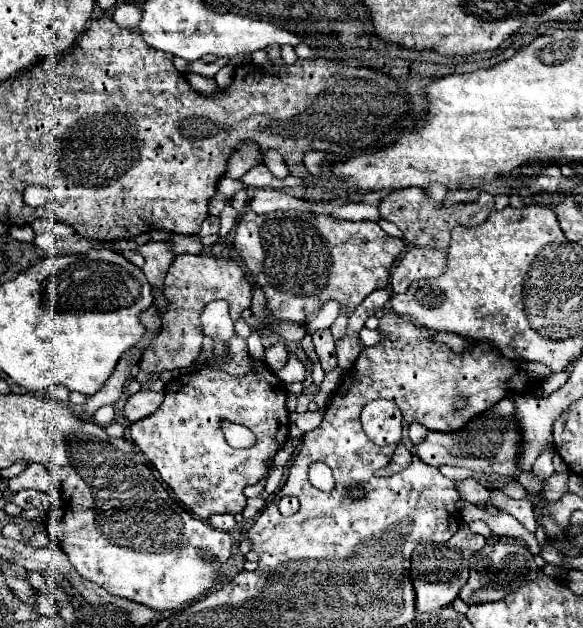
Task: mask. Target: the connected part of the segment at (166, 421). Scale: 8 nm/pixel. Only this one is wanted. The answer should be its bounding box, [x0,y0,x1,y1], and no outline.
[130,340,288,520]

